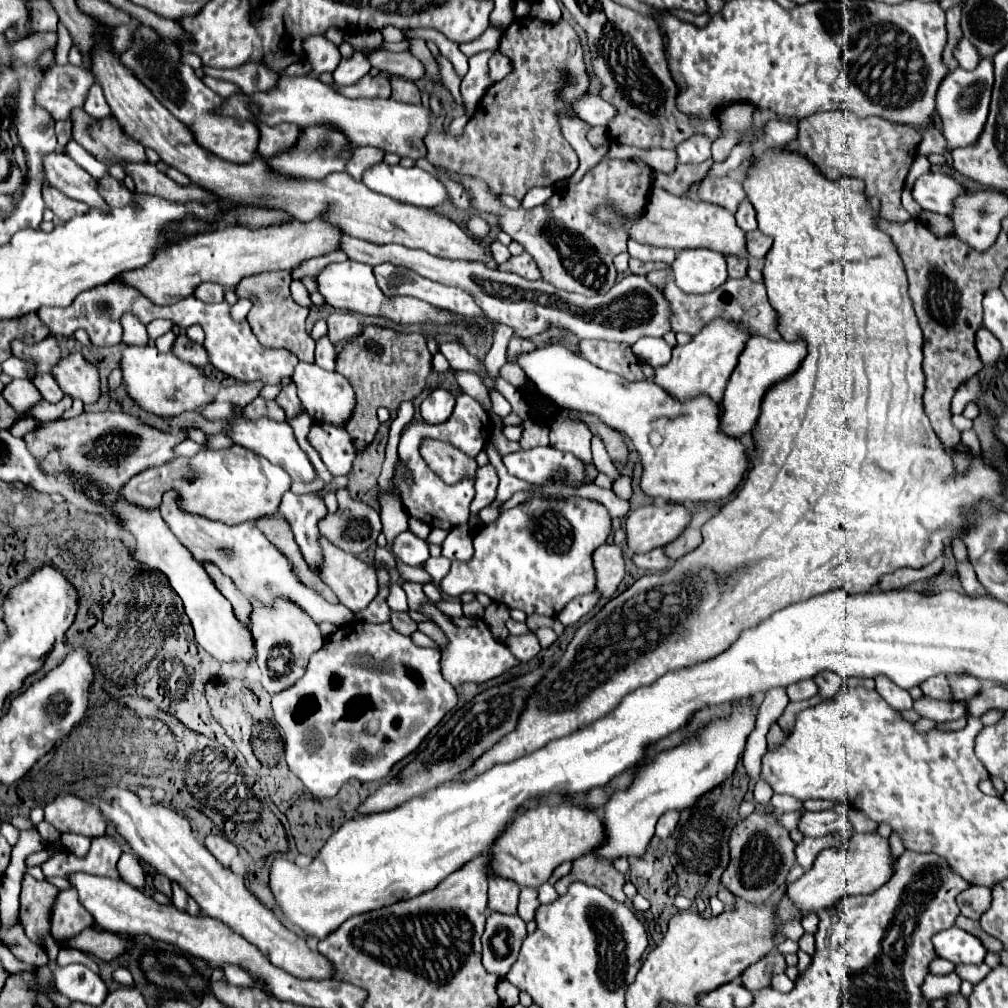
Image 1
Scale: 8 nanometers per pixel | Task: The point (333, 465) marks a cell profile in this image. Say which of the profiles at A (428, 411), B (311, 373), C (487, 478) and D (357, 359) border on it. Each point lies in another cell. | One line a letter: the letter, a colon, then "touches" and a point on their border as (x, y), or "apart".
A: apart
B: touches (329, 423)
C: apart
D: touches (351, 438)

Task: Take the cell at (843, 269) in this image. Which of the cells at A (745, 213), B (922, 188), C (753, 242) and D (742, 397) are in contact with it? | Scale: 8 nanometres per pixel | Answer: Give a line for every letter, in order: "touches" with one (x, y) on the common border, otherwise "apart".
A: touches (755, 211)
B: apart
C: touches (768, 236)
D: touches (781, 379)

